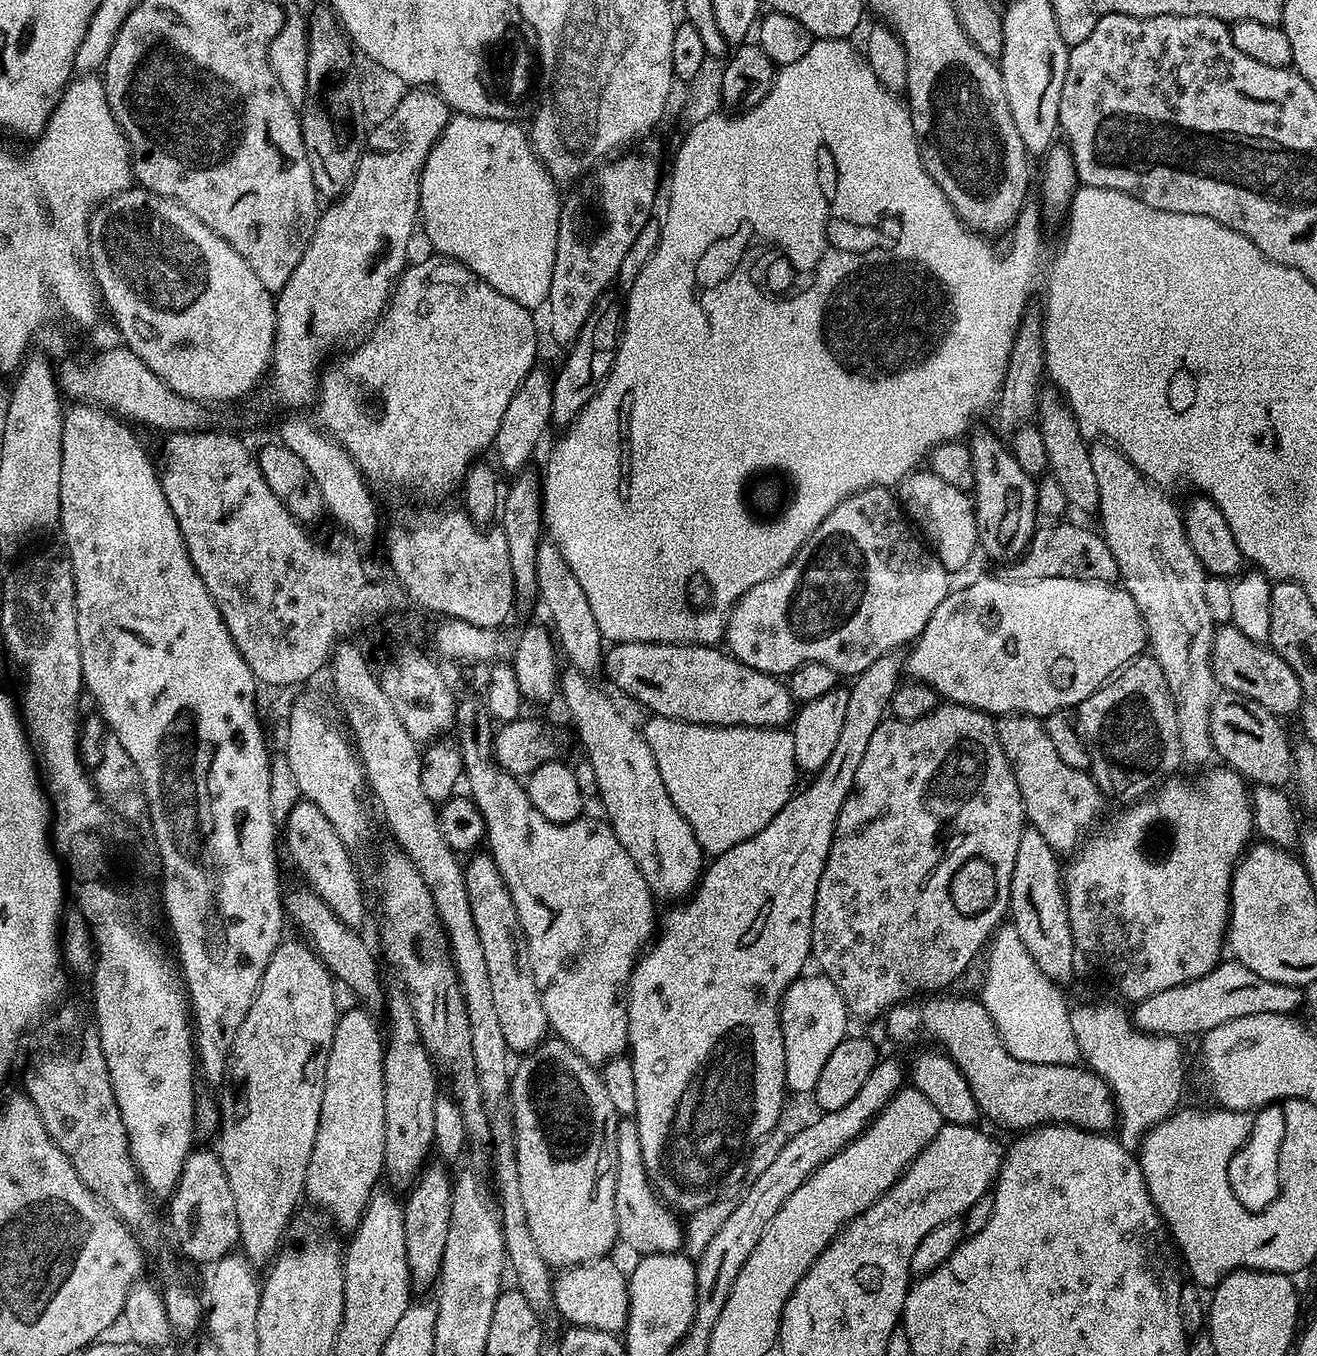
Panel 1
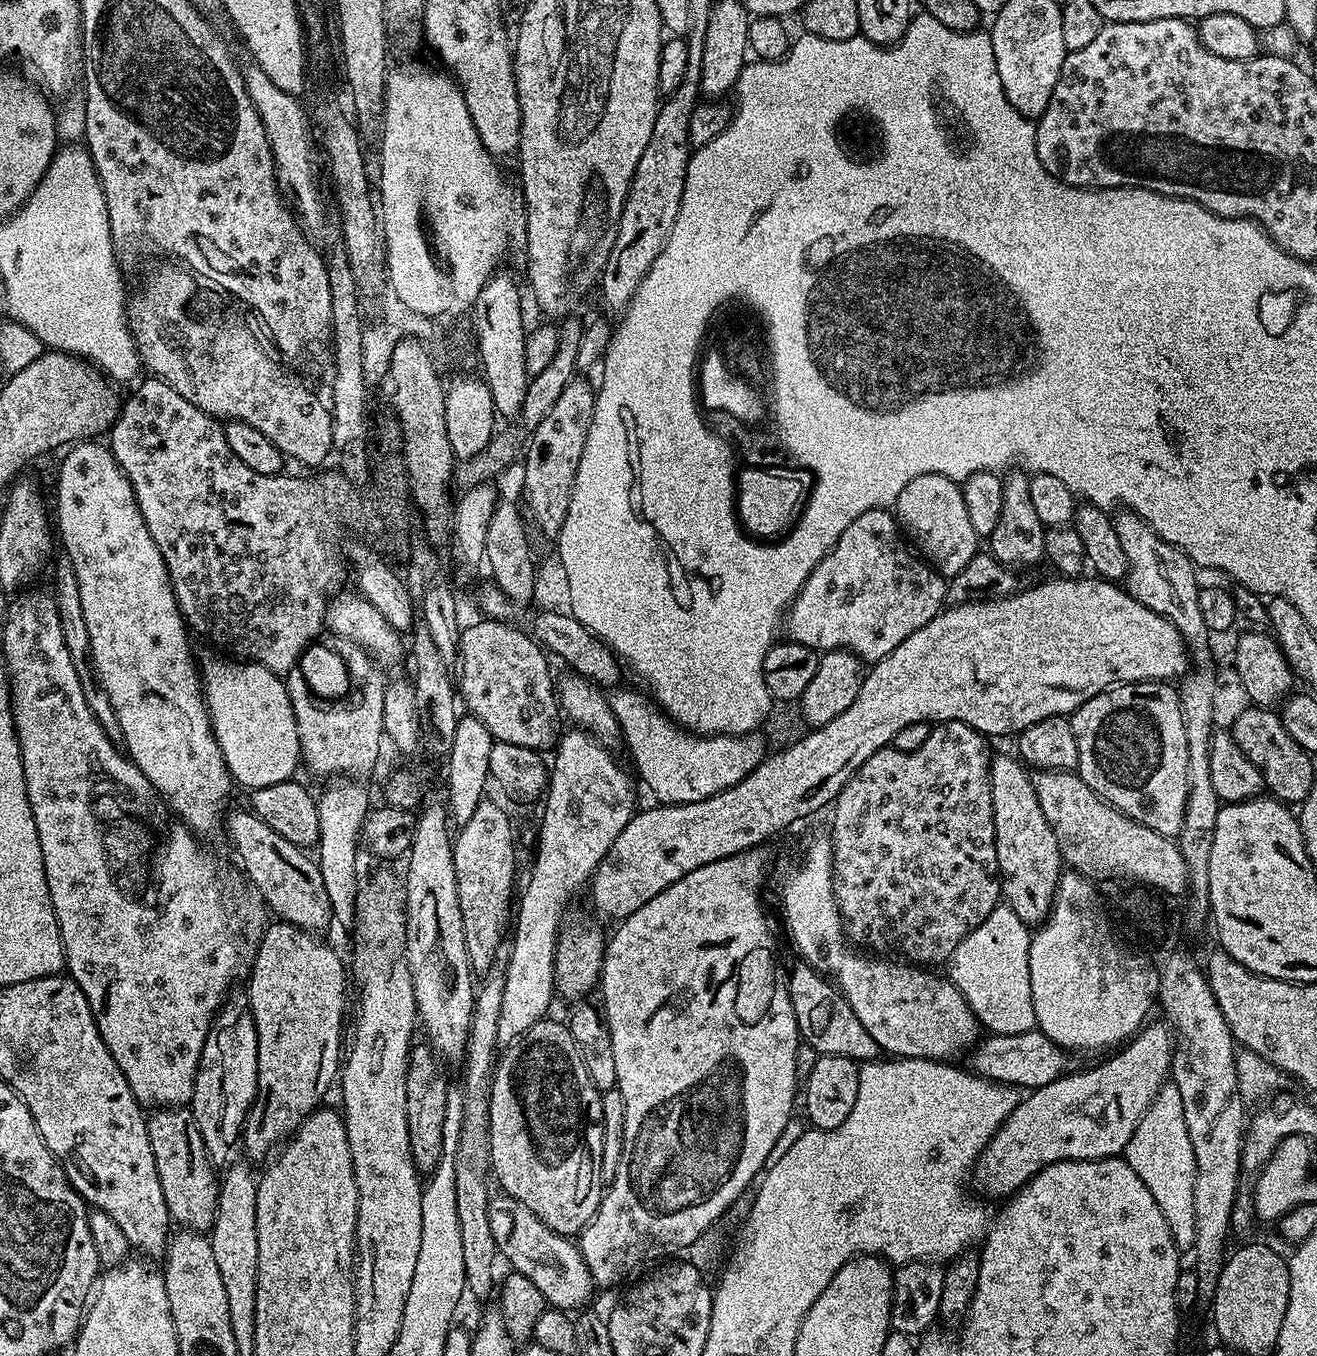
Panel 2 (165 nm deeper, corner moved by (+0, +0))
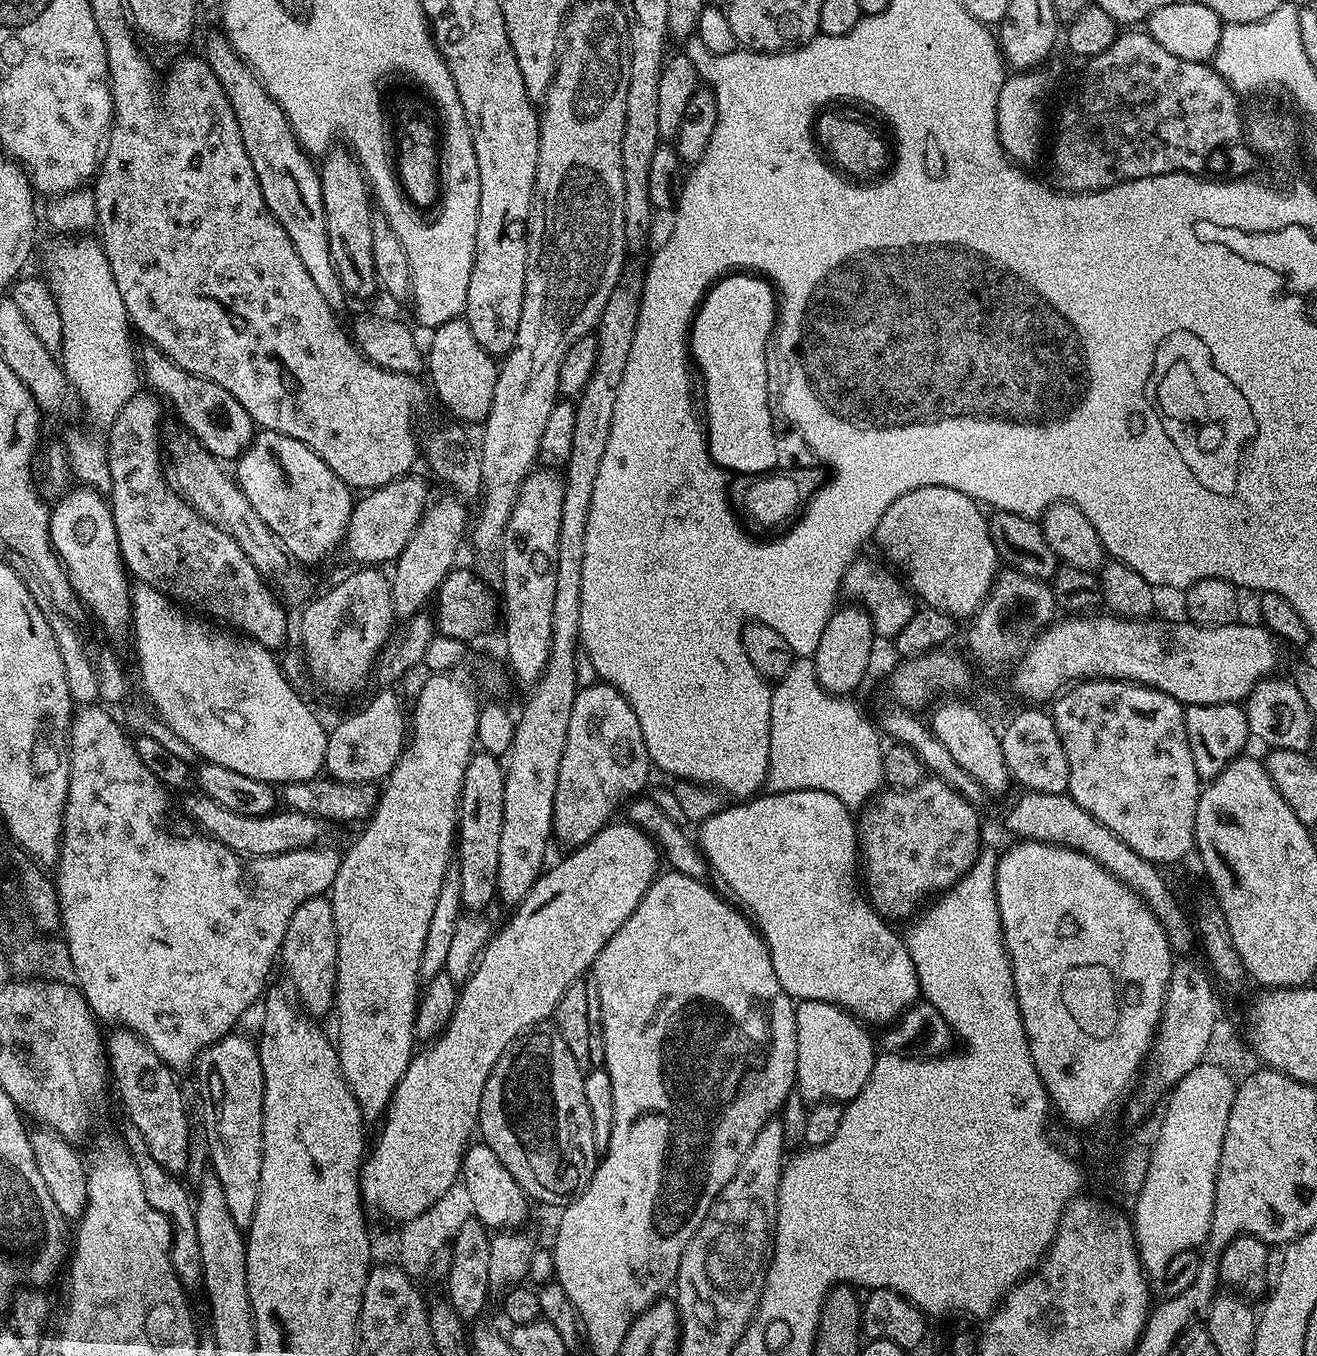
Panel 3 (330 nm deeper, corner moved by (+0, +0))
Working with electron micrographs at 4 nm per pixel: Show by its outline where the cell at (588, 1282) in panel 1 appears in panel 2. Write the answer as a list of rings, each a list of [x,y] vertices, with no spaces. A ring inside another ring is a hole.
[[[496,1194],[489,1202],[489,1220],[497,1253],[508,1259],[508,1268],[530,1278],[551,1307],[561,1310],[580,1310],[592,1296],[594,1281],[579,1247],[569,1237],[550,1230],[522,1202]]]

